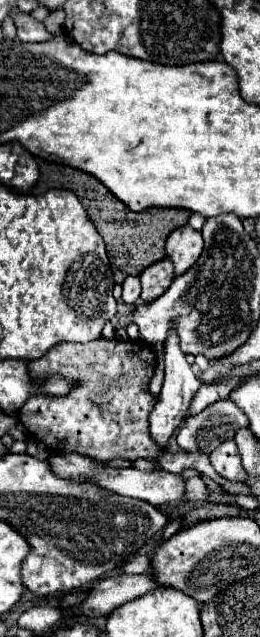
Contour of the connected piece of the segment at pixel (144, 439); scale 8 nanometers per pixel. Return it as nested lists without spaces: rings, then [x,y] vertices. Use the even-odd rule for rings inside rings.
[[[97,339],[93,343],[63,343],[61,347],[53,347],[47,355],[41,359],[27,363],[31,379],[47,379],[53,375],[61,375],[65,379],[75,379],[75,389],[69,391],[69,395],[63,397],[47,397],[37,391],[31,395],[23,407],[19,409],[19,421],[23,427],[43,441],[49,449],[57,449],[65,443],[71,443],[71,453],[89,455],[97,461],[111,461],[111,459],[129,459],[135,461],[139,457],[143,459],[157,459],[163,451],[163,447],[157,447],[153,443],[153,437],[149,435],[149,413],[153,411],[157,397],[149,391],[149,381],[155,373],[155,351],[145,341],[107,341]]]

